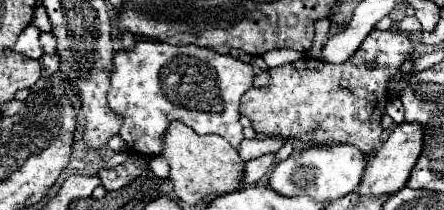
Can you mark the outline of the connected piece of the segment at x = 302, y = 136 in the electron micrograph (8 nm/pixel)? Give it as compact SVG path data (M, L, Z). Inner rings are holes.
M371 31L367 39L361 43L361 47L351 55L345 63L333 65L333 63L323 63L319 59L299 59L297 63L287 63L281 67L273 67L269 71L269 83L261 89L251 87L249 91L243 93L241 97L241 115L251 119L251 125L257 133L265 137L291 137L303 141L307 147L325 147L325 145L335 145L335 143L351 143L359 145L363 153L375 151L381 139L381 117L385 115L387 107L387 81L393 73L399 71L399 65L407 61L409 53L413 49L413 43L397 33L397 31ZM375 61L375 69L369 69L367 63ZM347 79L349 89L341 89L339 81Z

